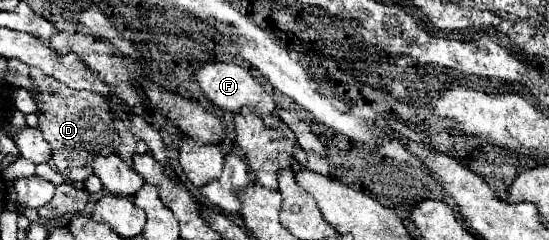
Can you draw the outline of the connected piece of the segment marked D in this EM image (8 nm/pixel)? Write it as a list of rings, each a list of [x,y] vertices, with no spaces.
[[[31,67],[31,81],[39,89],[39,129],[53,149],[51,159],[57,171],[69,181],[85,181],[93,173],[93,159],[99,155],[111,155],[121,141],[113,127],[113,113],[107,99],[91,91],[73,91],[35,67]]]

